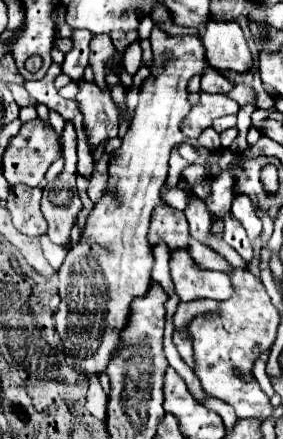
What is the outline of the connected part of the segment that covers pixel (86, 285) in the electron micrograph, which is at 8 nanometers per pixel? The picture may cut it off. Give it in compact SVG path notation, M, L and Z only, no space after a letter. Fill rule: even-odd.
M156 23L150 43L154 57L162 59L162 65L150 65L150 75L140 87L140 103L122 139L122 147L114 151L116 159L110 163L108 189L94 205L84 231L92 243L100 243L100 255L90 249L88 259L94 267L90 267L90 271L84 275L58 275L62 301L58 313L54 315L56 331L60 333L62 345L70 349L70 355L84 373L100 373L106 369L110 357L120 347L120 327L124 327L128 319L130 301L138 295L144 295L144 291L150 287L154 257L148 243L148 223L152 209L160 205L158 193L166 183L172 147L185 142L198 147L200 157L196 164L199 165L204 165L210 153L197 140L186 140L186 135L180 131L180 123L192 107L188 81L208 69L200 37L168 35L162 31L160 23ZM110 187L116 187L116 199L108 197Z

